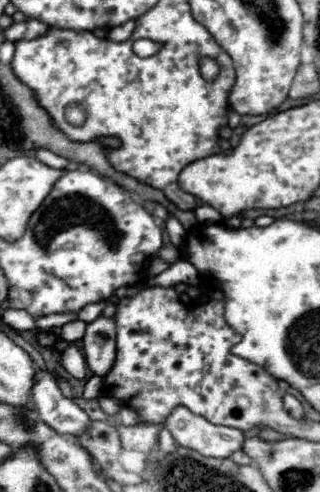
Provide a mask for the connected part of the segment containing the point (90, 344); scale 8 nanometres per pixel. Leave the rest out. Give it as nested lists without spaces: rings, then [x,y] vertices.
[[[101,314],[95,322],[87,324],[83,348],[89,370],[105,376],[107,368],[115,362],[115,320]]]

